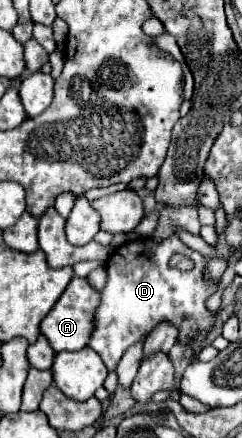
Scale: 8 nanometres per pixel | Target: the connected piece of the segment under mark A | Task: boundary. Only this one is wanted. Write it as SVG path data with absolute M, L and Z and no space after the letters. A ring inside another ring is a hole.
M74 277L62 297L56 301L52 311L44 317L40 323L40 333L48 339L50 347L54 351L78 351L88 343L88 335L92 331L92 319L94 319L94 309L100 303L100 295L92 291L86 279Z

